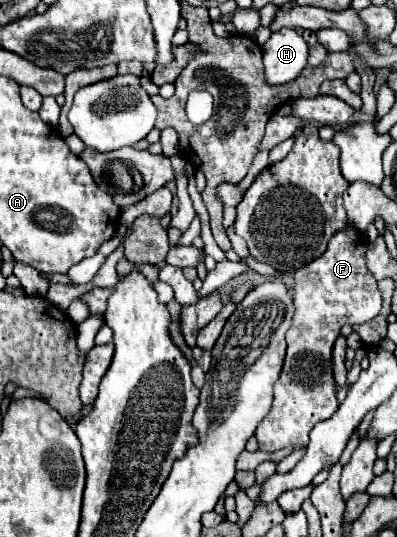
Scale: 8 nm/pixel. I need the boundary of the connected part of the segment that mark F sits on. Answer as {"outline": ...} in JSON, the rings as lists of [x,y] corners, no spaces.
{"outline":[[[345,227],[333,239],[329,241],[329,247],[321,259],[315,259],[313,263],[301,267],[295,271],[295,287],[293,287],[293,305],[295,315],[291,319],[291,327],[287,331],[287,355],[283,361],[281,375],[275,383],[275,397],[271,411],[261,419],[255,437],[261,451],[279,451],[285,447],[291,449],[305,449],[309,443],[309,431],[319,421],[329,419],[337,409],[337,389],[335,389],[335,377],[333,377],[333,343],[339,337],[339,331],[343,325],[357,325],[371,321],[379,309],[381,309],[381,293],[377,289],[377,281],[369,275],[365,267],[365,255],[367,251],[367,239],[363,233],[359,233],[353,227]]]}

